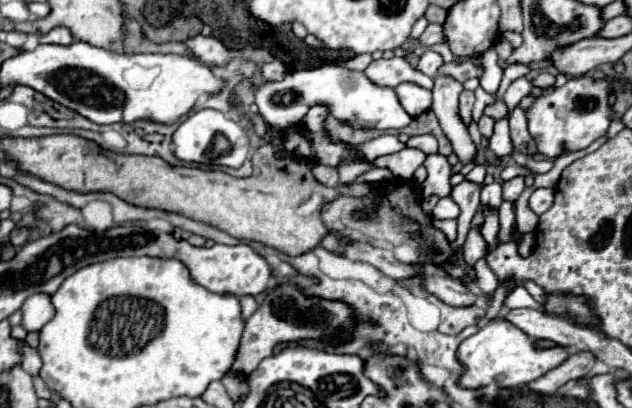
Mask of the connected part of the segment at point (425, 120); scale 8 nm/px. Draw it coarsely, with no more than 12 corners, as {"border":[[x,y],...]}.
{"border":[[431,110],[415,118],[403,132],[409,136],[433,134],[445,156],[451,144]]}

